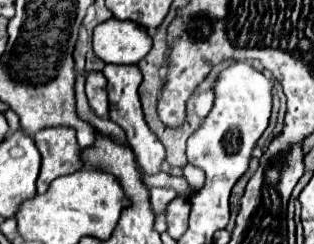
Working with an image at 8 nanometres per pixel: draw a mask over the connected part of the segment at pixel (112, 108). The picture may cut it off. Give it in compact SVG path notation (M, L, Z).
M109 63L109 65L105 65L103 75L107 77L109 119L115 121L117 125L121 125L121 129L125 131L127 143L131 145L141 171L147 175L161 173L163 165L165 165L165 147L151 133L151 129L147 127L147 123L143 119L143 111L141 111L141 103L139 103L139 95L137 95L137 87L141 83L139 67L137 65L113 65L113 63Z

